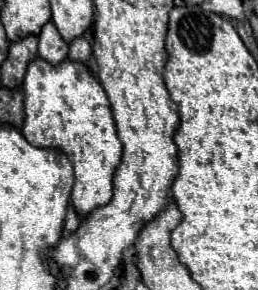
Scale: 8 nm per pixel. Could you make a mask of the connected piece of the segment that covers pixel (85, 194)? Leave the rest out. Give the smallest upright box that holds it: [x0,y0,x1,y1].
[22,58,122,218]

